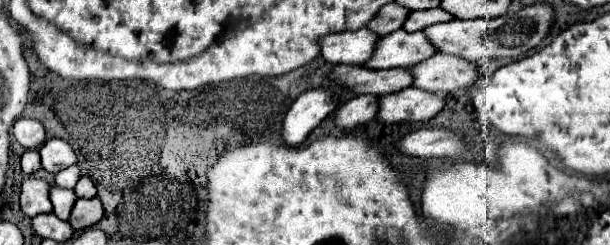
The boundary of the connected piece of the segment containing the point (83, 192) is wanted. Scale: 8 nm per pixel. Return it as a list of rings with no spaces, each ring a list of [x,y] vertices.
[[[80,177],[80,181],[78,181],[76,187],[74,187],[74,193],[76,193],[78,197],[92,199],[92,197],[96,197],[96,187],[94,187],[94,183],[92,183],[88,177]]]

